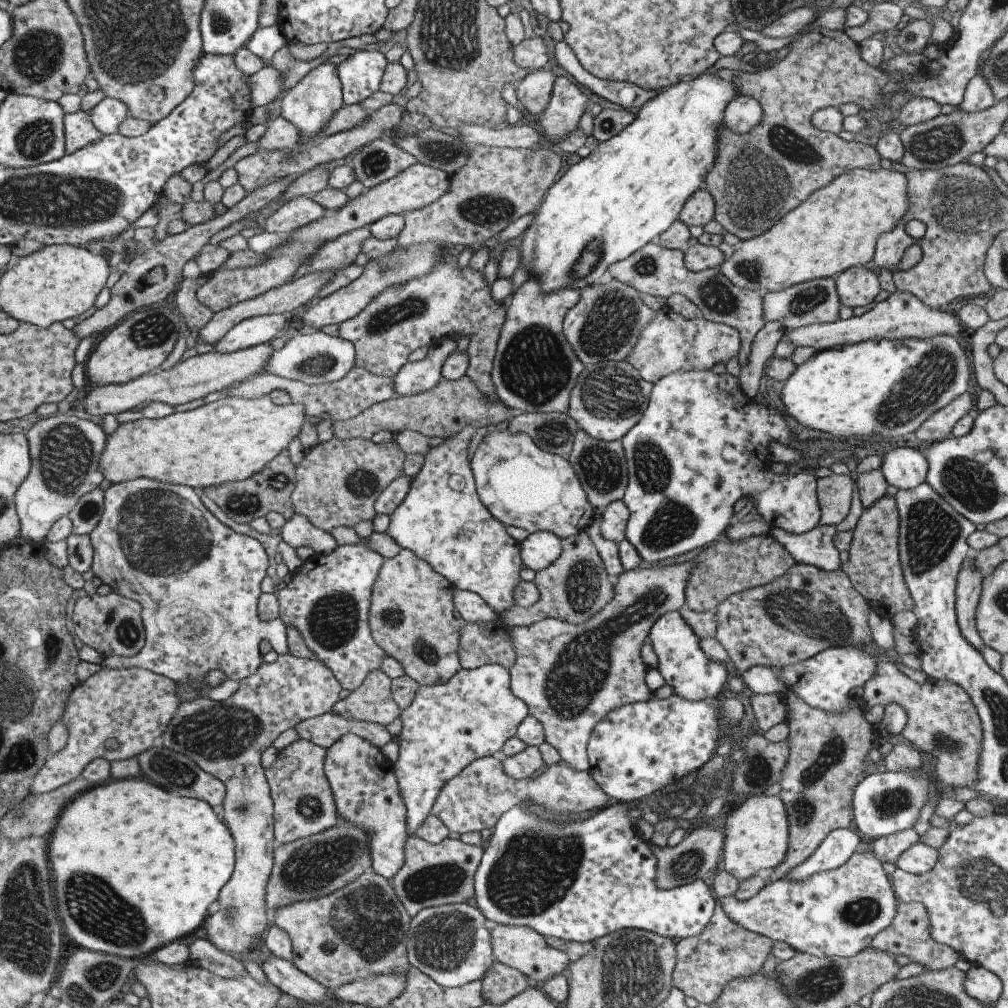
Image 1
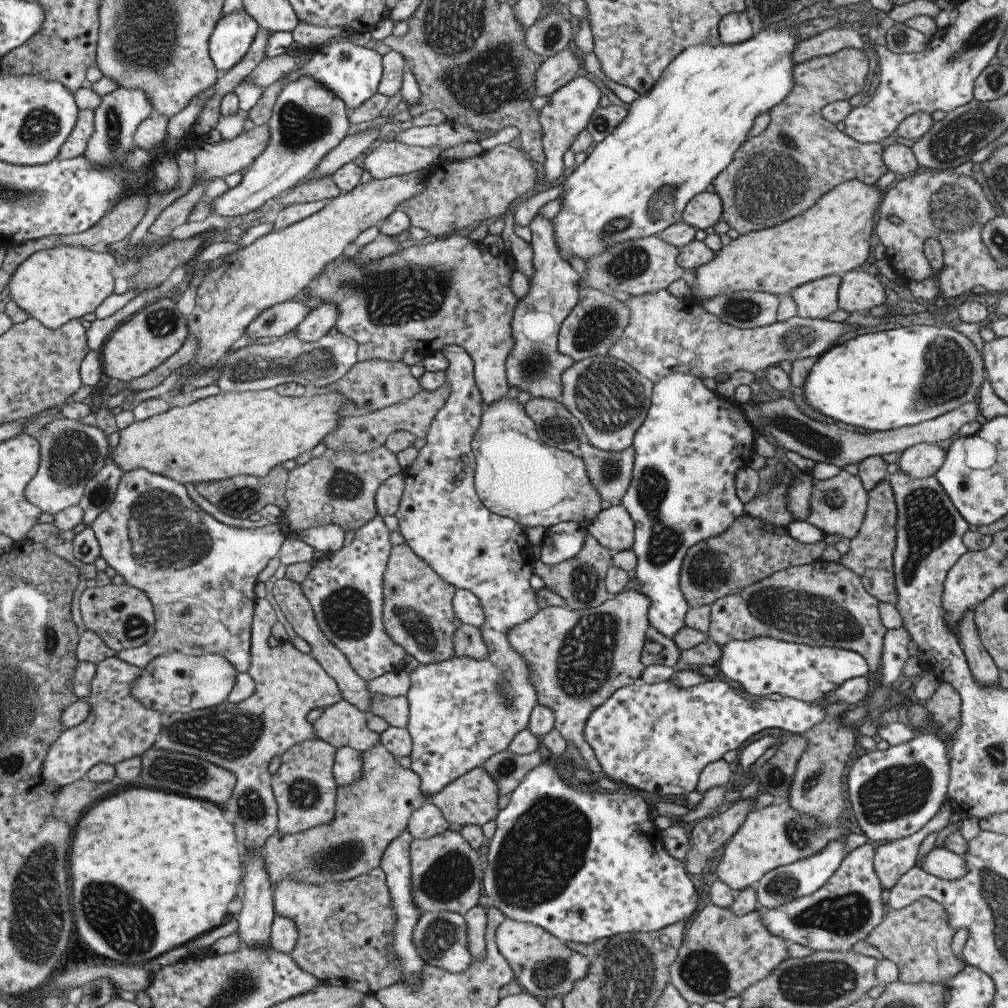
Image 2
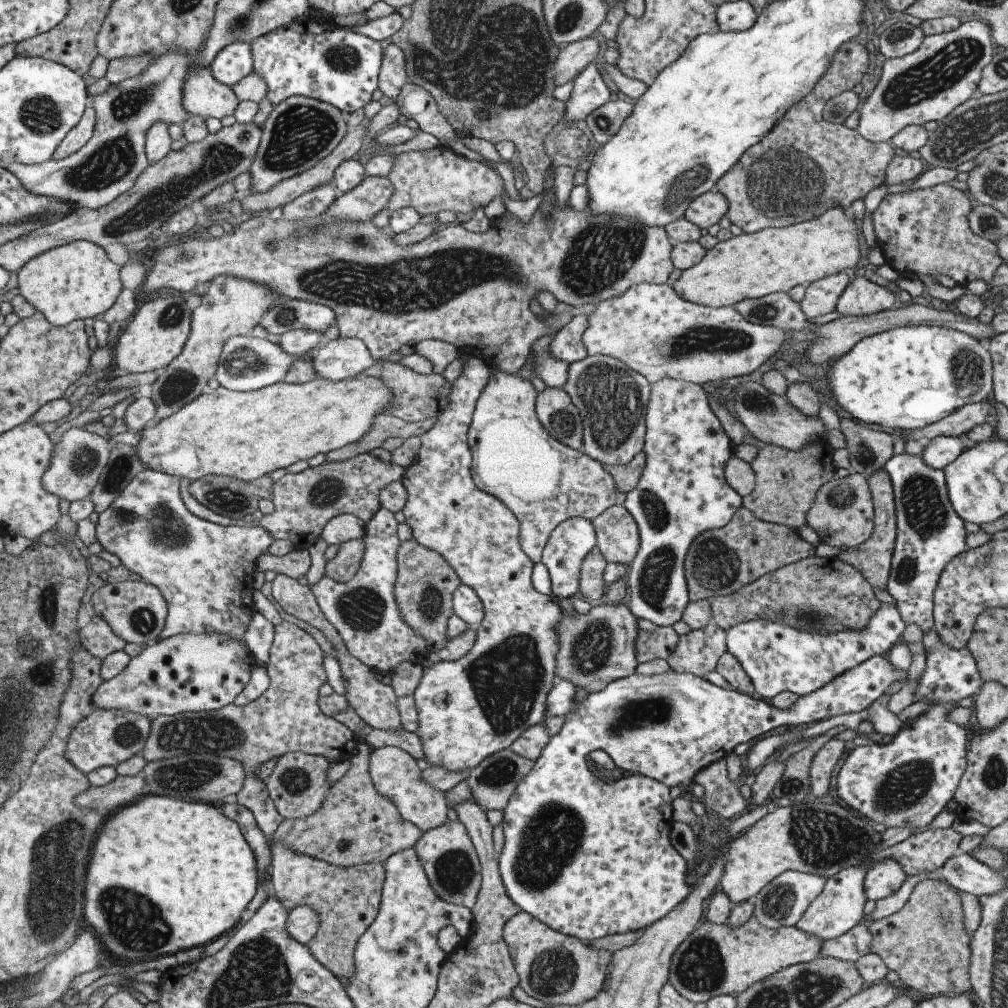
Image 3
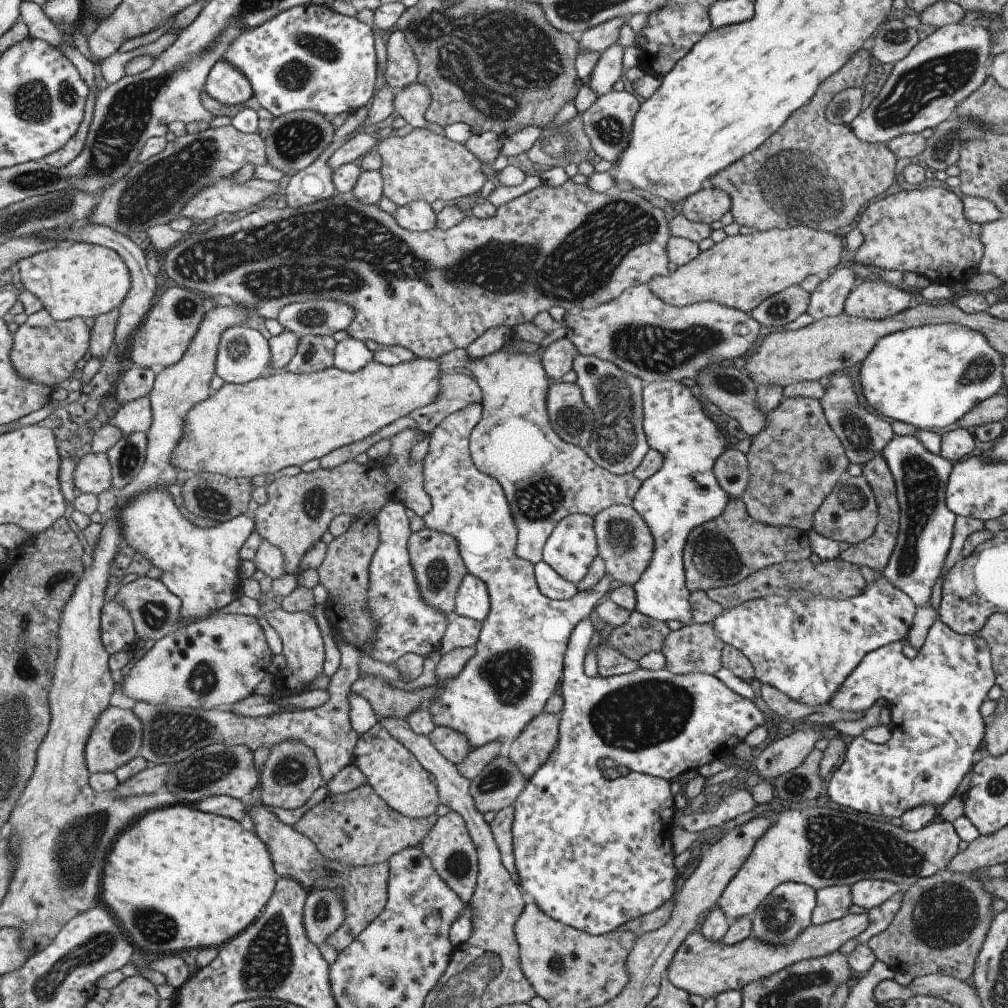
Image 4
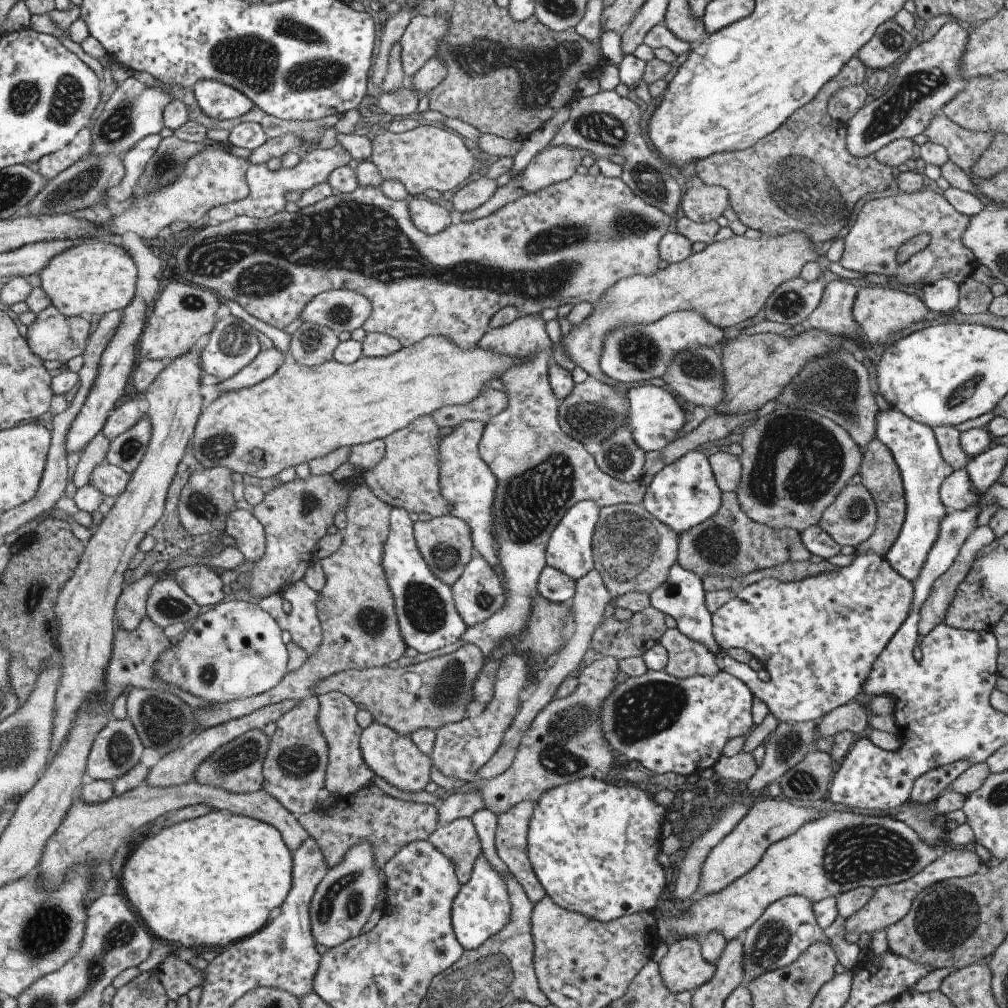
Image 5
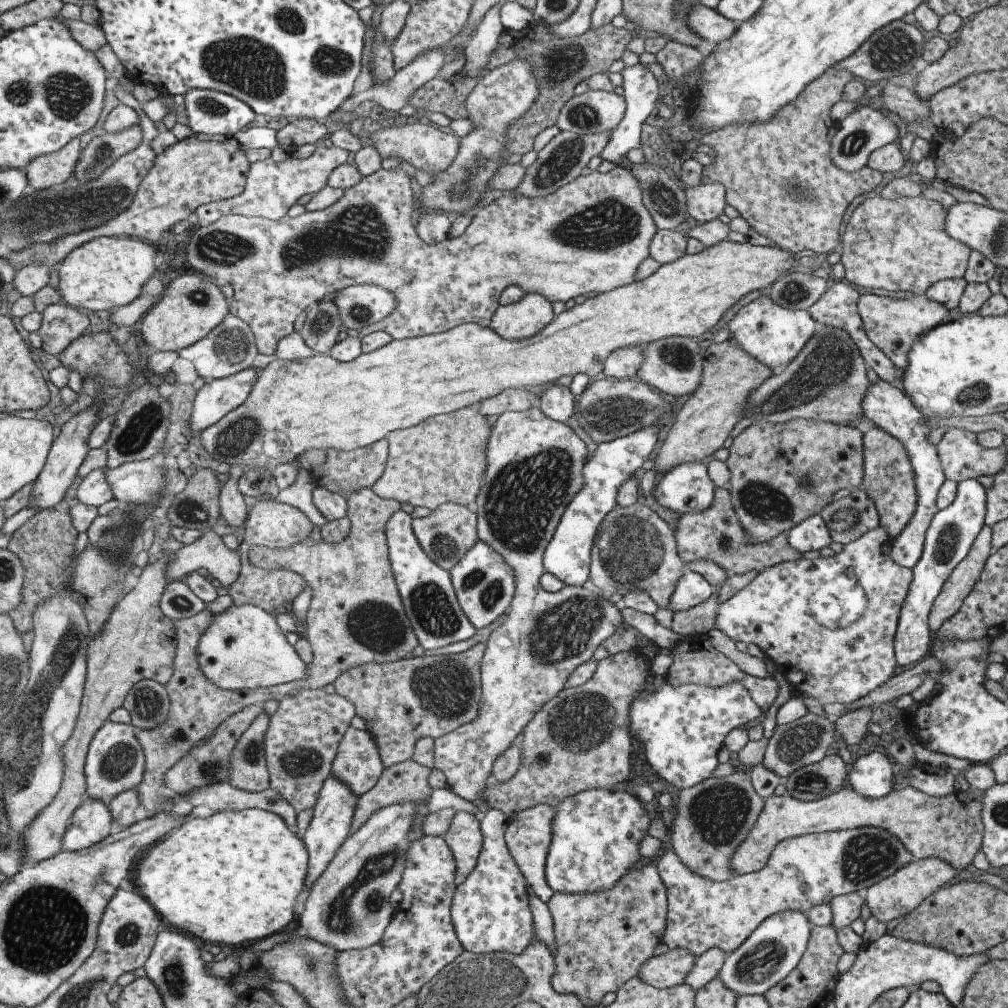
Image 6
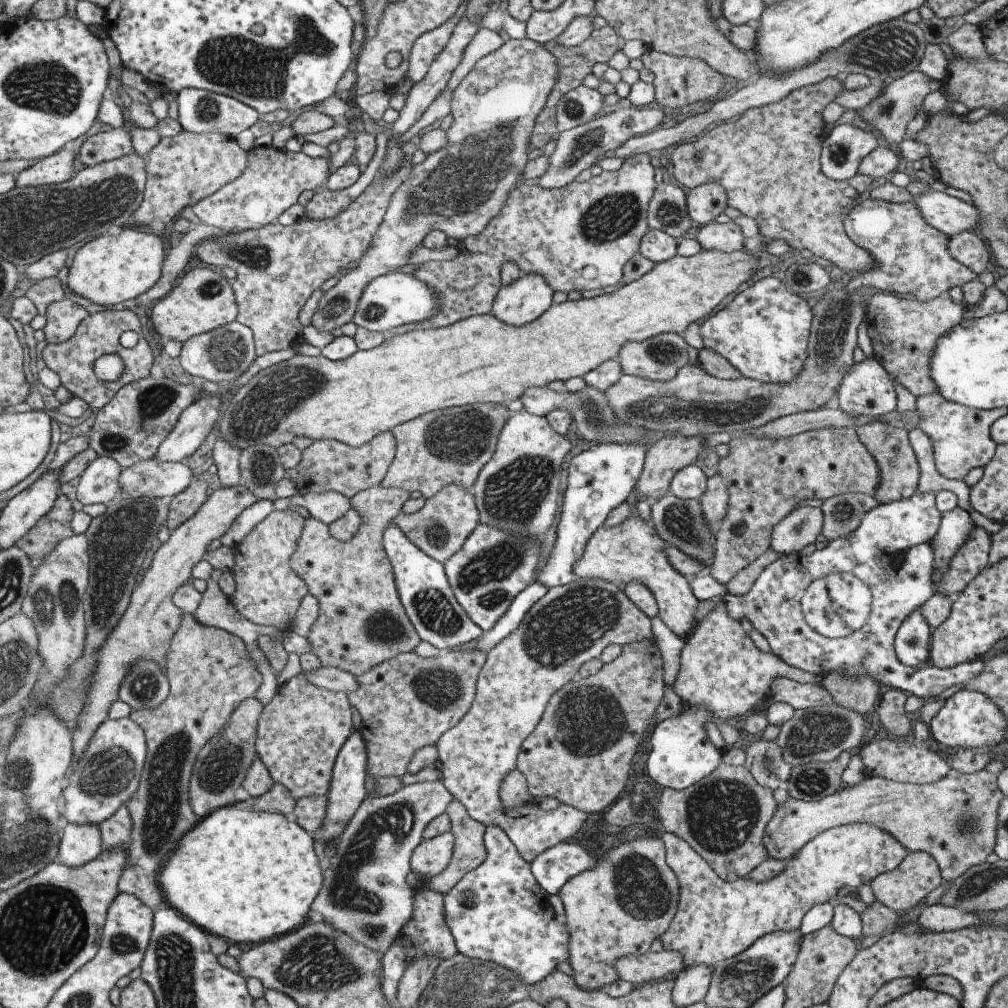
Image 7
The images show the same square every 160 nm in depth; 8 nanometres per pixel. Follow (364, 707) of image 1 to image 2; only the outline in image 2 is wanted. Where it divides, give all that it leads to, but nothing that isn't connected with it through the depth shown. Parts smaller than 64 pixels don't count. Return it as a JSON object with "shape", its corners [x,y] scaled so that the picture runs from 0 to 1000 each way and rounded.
{"shape":[[[376,688],[367,690],[366,709],[380,712],[386,721],[402,723],[405,713],[405,696],[402,691],[385,691]]]}

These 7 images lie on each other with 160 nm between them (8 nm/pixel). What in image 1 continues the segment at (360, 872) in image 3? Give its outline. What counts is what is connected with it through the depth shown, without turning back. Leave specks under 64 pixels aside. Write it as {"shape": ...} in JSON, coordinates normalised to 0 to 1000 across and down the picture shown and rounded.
{"shape":[[[368,862],[324,889],[289,896],[267,908],[286,927],[293,960],[322,980],[331,982],[352,971],[395,965],[406,959],[403,927],[407,909],[387,874]]]}

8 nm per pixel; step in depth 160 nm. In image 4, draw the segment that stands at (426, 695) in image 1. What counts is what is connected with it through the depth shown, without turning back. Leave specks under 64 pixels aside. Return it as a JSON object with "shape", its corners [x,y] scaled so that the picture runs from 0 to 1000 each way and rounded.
{"shape":[[[465,400],[456,408],[445,410],[424,431],[424,448],[418,458],[419,483],[427,496],[427,505],[417,512],[421,524],[452,536],[462,567],[481,579],[485,592],[485,605],[476,617],[469,651],[461,656],[454,670],[438,679],[435,689],[424,700],[432,721],[443,721],[461,729],[467,743],[489,735],[496,736],[498,732],[509,734],[528,712],[537,708],[543,693],[553,687],[558,653],[568,622],[576,614],[584,613],[592,595],[601,593],[602,587],[609,582],[607,572],[600,568],[593,578],[579,586],[572,586],[560,596],[543,593],[535,587],[530,576],[530,561],[510,549],[512,522],[496,480],[489,473],[477,470],[467,456],[464,435],[477,410],[477,400]]]}

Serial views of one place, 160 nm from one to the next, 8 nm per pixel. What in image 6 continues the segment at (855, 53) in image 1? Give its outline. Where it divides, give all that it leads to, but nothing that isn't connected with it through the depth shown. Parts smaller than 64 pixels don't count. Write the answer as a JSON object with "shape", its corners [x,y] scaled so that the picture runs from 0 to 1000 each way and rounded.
{"shape":[[[828,66],[821,67],[820,70],[813,73],[809,79],[806,79],[787,101],[780,103],[764,120],[761,120],[760,122],[746,122],[745,124],[720,125],[719,127],[711,128],[710,130],[703,130],[695,136],[693,141],[691,141],[691,145],[700,143],[709,149],[707,161],[702,165],[696,166],[695,182],[716,183],[720,202],[725,204],[725,206],[729,206],[733,211],[733,214],[735,214],[749,230],[752,230],[755,234],[760,234],[767,242],[771,243],[773,246],[779,247],[781,250],[785,249],[786,252],[789,252],[794,248],[805,248],[805,250],[809,250],[809,252],[812,253],[818,252],[819,250],[826,250],[827,246],[832,245],[831,242],[834,242],[834,214],[836,214],[836,208],[840,206],[840,202],[846,198],[847,194],[858,192],[858,190],[870,187],[870,183],[876,179],[876,175],[872,170],[866,169],[860,164],[854,166],[852,169],[841,172],[840,170],[831,168],[823,158],[823,141],[830,131],[831,121],[822,116],[822,107],[824,107],[828,101],[832,101],[836,86],[847,76],[848,75],[846,75],[842,69]]]}

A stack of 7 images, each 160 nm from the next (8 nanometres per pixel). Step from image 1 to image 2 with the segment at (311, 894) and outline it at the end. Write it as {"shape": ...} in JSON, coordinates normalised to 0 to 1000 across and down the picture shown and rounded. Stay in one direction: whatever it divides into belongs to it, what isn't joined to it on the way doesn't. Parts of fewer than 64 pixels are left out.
{"shape":[[[378,737],[360,745],[358,752],[359,770],[349,779],[333,781],[331,809],[324,817],[290,828],[273,825],[256,843],[269,881],[281,872],[306,878],[325,879],[328,876],[354,872],[356,868],[366,865],[366,862],[374,861],[384,837],[402,823],[408,807],[426,792],[417,785],[416,771],[408,766],[408,763],[398,761]]]}

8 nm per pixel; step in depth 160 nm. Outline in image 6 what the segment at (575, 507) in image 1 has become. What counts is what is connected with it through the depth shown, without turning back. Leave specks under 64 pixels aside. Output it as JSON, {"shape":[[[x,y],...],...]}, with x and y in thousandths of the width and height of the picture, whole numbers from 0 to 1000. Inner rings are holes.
{"shape":[[[525,290],[509,302],[494,303],[483,325],[489,325],[489,329],[493,329],[493,333],[497,333],[499,337],[519,337],[533,331],[547,317],[549,317],[547,302],[541,298],[540,294]],[[525,405],[520,408],[501,409],[493,413],[493,416],[486,425],[486,430],[480,442],[480,454],[482,455],[480,480],[475,483],[471,495],[471,510],[472,510],[472,531],[473,536],[485,541],[500,557],[507,563],[508,572],[510,573],[510,588],[505,598],[505,601],[500,607],[499,615],[495,621],[486,627],[483,635],[480,637],[480,648],[476,657],[476,693],[473,705],[473,710],[468,715],[462,716],[460,719],[450,722],[447,726],[431,732],[430,743],[430,760],[434,762],[439,770],[441,770],[442,782],[455,792],[461,793],[464,797],[472,800],[474,806],[481,806],[483,800],[480,798],[476,790],[482,783],[482,778],[487,773],[487,761],[493,750],[507,738],[514,729],[517,730],[519,721],[527,714],[527,711],[541,698],[541,695],[547,694],[553,687],[560,683],[563,669],[572,663],[579,656],[583,656],[589,643],[596,639],[597,635],[602,635],[604,631],[611,626],[611,623],[618,618],[614,603],[606,600],[603,596],[603,591],[596,589],[591,581],[582,574],[577,580],[570,581],[570,591],[549,591],[542,585],[537,583],[534,578],[536,571],[540,568],[538,563],[538,550],[541,542],[549,532],[550,524],[555,518],[556,512],[559,510],[561,503],[565,499],[565,496],[574,488],[574,485],[579,481],[577,475],[577,464],[581,459],[584,451],[580,444],[580,439],[568,430],[568,428],[561,421],[555,418],[547,417],[537,409],[535,405]]]}

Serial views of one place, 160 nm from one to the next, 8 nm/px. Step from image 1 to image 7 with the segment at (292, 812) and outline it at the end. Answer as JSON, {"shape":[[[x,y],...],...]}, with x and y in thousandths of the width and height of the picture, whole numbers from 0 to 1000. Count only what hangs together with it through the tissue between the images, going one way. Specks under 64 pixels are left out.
{"shape":[[[300,667],[285,675],[285,677],[280,681],[275,681],[271,692],[261,701],[254,720],[252,745],[254,746],[256,753],[263,759],[263,762],[266,764],[267,770],[270,772],[270,775],[272,777],[281,779],[293,795],[301,791],[320,790],[320,788],[323,787],[332,751],[334,750],[338,739],[344,734],[344,731],[350,724],[348,721],[347,706],[348,700],[345,697],[345,692],[342,690],[342,688],[340,688],[339,687],[328,687],[322,685],[321,683],[310,680],[300,669]]]}

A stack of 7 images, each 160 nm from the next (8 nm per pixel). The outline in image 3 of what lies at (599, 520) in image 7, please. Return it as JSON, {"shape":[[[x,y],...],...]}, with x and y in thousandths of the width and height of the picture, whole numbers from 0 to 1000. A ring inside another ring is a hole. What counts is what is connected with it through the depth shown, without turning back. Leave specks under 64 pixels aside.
{"shape":[[[657,375],[645,381],[639,422],[639,464],[633,472],[632,480],[621,488],[618,497],[620,506],[630,517],[634,537],[631,551],[619,572],[621,583],[624,583],[621,599],[626,609],[633,614],[664,622],[677,612],[678,604],[685,597],[677,562],[686,537],[697,527],[712,525],[721,520],[727,509],[736,502],[736,494],[718,475],[717,465],[727,452],[728,442],[703,406],[700,389],[694,382],[665,375]],[[566,513],[553,520],[545,531],[535,552],[535,558],[544,565],[546,589],[551,595],[564,594],[573,582],[573,567],[579,552],[591,542],[591,532],[585,517],[578,513]]]}

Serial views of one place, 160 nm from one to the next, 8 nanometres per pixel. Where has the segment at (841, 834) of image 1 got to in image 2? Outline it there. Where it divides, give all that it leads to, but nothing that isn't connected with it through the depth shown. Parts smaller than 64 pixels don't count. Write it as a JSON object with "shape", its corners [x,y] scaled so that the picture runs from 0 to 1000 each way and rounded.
{"shape":[[[841,825],[841,828],[835,829],[835,832],[824,832],[818,839],[805,849],[791,852],[782,858],[775,858],[768,861],[758,868],[747,879],[750,885],[750,895],[757,901],[769,901],[770,899],[782,896],[784,893],[805,887],[813,879],[816,879],[820,872],[828,865],[838,848],[847,841],[854,839],[860,833],[855,827]]]}

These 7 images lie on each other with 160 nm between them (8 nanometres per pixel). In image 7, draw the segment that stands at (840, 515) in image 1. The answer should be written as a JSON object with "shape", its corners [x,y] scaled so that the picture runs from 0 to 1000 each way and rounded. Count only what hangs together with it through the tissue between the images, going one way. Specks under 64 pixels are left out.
{"shape":[[[836,489],[818,495],[815,508],[814,530],[821,537],[838,534],[854,518],[854,513],[870,501],[866,492],[856,489]]]}

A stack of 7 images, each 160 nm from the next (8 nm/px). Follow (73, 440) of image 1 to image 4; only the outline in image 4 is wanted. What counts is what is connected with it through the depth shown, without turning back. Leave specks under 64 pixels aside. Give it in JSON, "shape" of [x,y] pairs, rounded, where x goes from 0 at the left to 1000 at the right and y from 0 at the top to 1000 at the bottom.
{"shape":[[[88,447],[74,457],[71,476],[76,490],[95,492],[108,484],[109,460],[105,449]]]}

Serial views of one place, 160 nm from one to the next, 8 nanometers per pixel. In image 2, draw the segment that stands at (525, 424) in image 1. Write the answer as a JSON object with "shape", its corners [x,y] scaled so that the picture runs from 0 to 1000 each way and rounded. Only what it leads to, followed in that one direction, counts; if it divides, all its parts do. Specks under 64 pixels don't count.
{"shape":[[[525,396],[518,405],[529,418],[537,438],[570,452],[574,450],[574,441],[580,437],[576,422],[555,398]]]}

